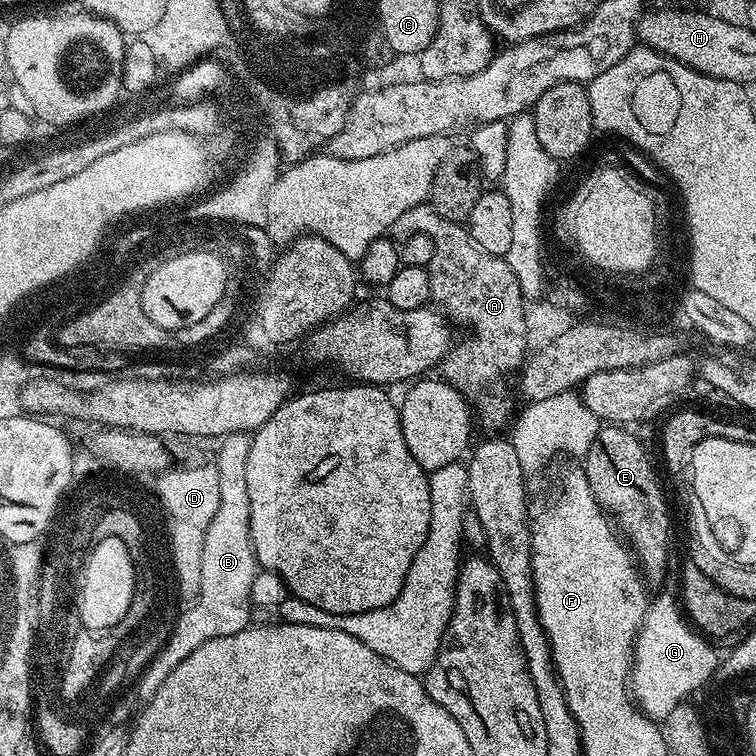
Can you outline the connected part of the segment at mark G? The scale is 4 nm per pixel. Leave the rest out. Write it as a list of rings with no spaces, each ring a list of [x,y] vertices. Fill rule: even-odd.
[[[660,600],[644,615],[632,658],[630,691],[644,715],[663,722],[679,704],[689,699],[691,692],[699,693],[718,672],[718,656],[709,641],[689,621],[675,600]]]

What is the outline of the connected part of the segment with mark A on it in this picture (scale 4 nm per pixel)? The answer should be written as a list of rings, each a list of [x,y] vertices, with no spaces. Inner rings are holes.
[[[425,202],[406,209],[402,214],[398,214],[393,224],[396,226],[396,235],[392,240],[398,236],[403,236],[404,239],[410,238],[410,234],[421,232],[430,234],[430,238],[434,238],[434,246],[438,250],[444,251],[445,248],[446,251],[452,252],[456,248],[456,316],[462,323],[472,327],[472,336],[466,337],[465,340],[457,339],[449,347],[444,359],[438,365],[438,372],[447,384],[457,388],[464,395],[464,399],[474,405],[479,427],[480,424],[484,428],[500,428],[504,423],[507,425],[514,416],[512,400],[508,396],[496,396],[496,383],[511,372],[512,375],[519,373],[530,352],[528,327],[524,321],[526,301],[524,295],[520,293],[518,278],[514,278],[514,270],[510,270],[505,257],[486,254],[486,250],[479,248],[470,238],[467,227],[461,221],[442,218],[442,214],[438,214],[438,210],[432,207],[431,203]]]

